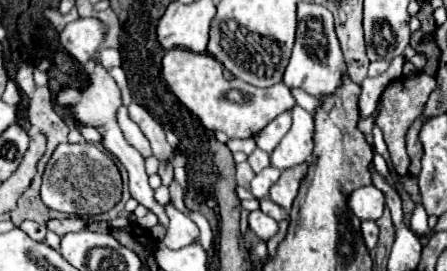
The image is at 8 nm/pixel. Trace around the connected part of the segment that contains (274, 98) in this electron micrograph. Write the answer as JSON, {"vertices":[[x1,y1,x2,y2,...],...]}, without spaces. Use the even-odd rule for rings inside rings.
{"vertices":[[180,47,166,51,166,55,162,59,162,75,164,75,170,91,210,131,224,131,230,139,254,137,274,117,278,117,284,111,290,111,294,107,290,89,284,83,278,83,268,89,260,89,260,87,254,87,244,81,226,81,220,75,204,75,204,79,200,79,200,69,218,69,218,63,214,63,214,57,210,57,208,53,192,53,192,51,180,49],[196,69,198,69,198,87,196,87],[234,89,238,89,238,93,244,93,244,99,246,99,244,103,228,99,228,93]]}

